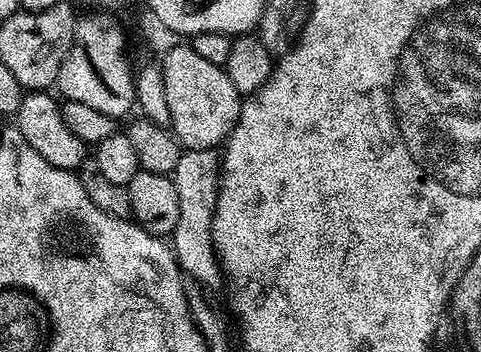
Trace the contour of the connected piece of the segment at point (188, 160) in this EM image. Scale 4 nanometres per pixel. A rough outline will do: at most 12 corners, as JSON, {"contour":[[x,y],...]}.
{"contour":[[182,150],[172,177],[177,265],[205,287],[222,286],[213,214],[222,156]]}

